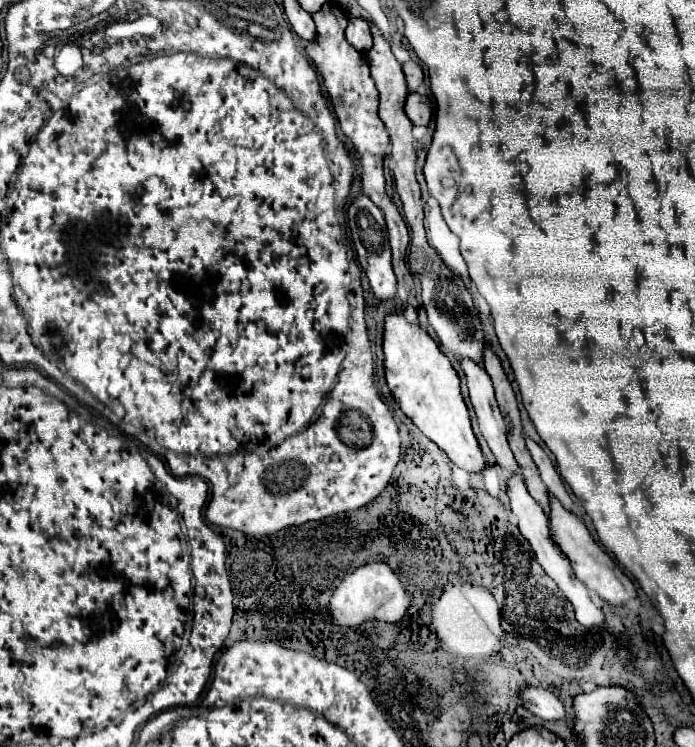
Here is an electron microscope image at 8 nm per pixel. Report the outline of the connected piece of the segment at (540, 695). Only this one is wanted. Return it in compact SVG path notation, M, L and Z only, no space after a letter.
M525 687L519 693L523 707L541 719L565 719L563 703L543 687Z

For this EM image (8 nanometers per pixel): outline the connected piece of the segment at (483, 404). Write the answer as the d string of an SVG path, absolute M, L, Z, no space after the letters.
M467 357L459 359L459 363L461 363L461 369L463 369L465 379L467 379L469 401L475 409L477 423L479 423L479 429L481 429L487 445L491 447L493 455L497 457L497 463L507 473L519 471L519 467L513 459L513 453L507 445L503 417L501 417L501 411L497 407L495 393L493 393L493 383L491 383L487 371L481 365L477 365L475 361L469 361Z

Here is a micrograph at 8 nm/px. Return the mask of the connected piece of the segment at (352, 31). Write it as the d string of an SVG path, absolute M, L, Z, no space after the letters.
M357 17L349 19L349 25L345 29L345 37L361 53L365 53L367 49L371 49L371 45L373 45L369 23L363 21L363 19L357 19Z

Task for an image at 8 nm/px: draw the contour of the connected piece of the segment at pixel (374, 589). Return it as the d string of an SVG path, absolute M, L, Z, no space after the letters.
M371 563L355 569L345 577L345 581L337 587L331 597L331 611L333 621L337 625L357 627L369 619L381 619L385 623L397 623L409 607L409 599L405 589L401 587L397 575L385 563Z

